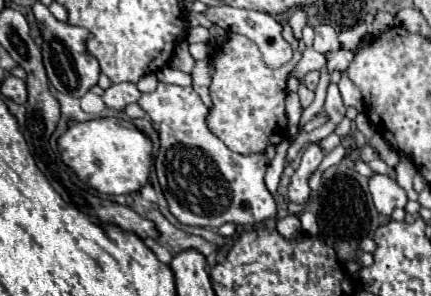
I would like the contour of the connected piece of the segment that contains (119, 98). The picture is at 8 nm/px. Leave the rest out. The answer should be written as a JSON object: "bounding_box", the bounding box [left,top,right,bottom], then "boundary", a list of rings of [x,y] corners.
{"bounding_box":[103,84,141,110],"boundary":[[[113,84],[111,88],[105,90],[103,94],[103,102],[107,108],[113,108],[113,110],[123,110],[127,104],[133,104],[137,102],[141,96],[141,92],[137,90],[135,84]]]}

